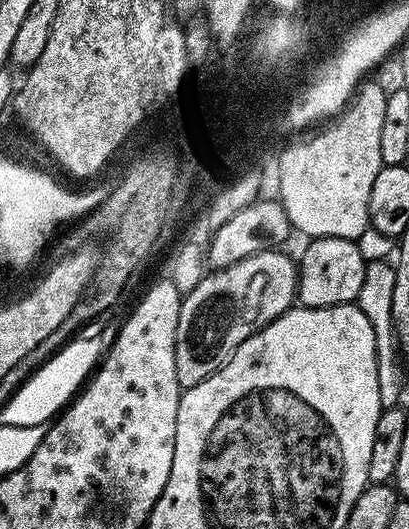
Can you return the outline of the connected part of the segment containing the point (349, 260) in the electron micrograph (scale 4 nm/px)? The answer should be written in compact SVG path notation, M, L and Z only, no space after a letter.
M315 237L305 242L306 250L302 258L297 258L298 266L298 292L296 301L299 306L307 309L323 309L333 305L348 305L357 302L360 295L360 286L364 283L364 271L367 258L362 257L362 249L357 240L349 241L343 237Z

